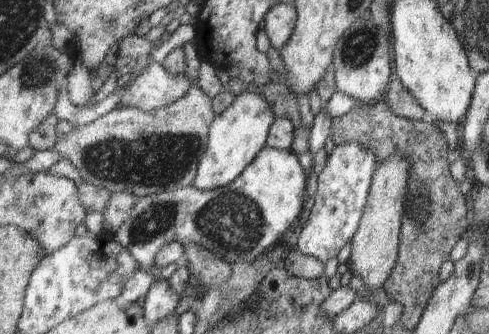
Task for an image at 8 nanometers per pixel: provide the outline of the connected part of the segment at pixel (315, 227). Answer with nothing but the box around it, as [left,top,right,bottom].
[296,142,377,262]

